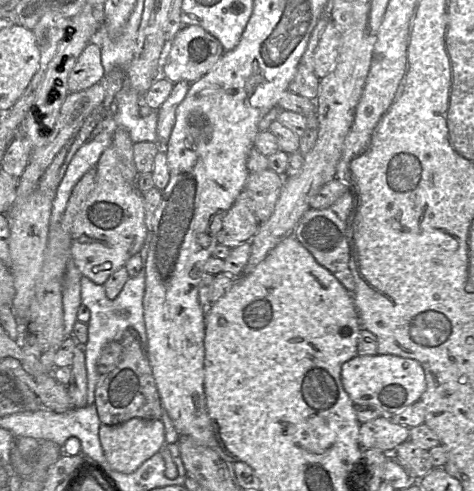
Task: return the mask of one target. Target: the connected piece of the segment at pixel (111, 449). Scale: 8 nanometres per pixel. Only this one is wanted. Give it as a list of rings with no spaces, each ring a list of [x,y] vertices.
[[[132,418],[118,425],[101,424],[99,439],[108,467],[111,470],[125,474],[135,472],[147,459],[158,453],[166,444],[163,422],[142,418]]]

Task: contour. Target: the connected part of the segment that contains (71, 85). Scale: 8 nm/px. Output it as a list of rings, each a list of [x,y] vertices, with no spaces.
[[[89,43],[69,74],[68,89],[79,92],[103,81],[104,77],[101,49],[97,44]]]

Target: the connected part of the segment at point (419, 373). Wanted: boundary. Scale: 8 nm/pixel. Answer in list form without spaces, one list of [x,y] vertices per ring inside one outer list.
[[[392,354],[357,355],[341,366],[341,382],[354,405],[374,406],[382,415],[393,415],[418,402],[426,389],[423,367],[414,359]]]

